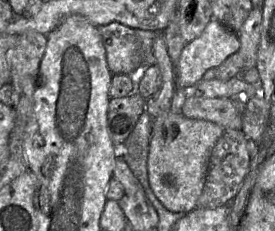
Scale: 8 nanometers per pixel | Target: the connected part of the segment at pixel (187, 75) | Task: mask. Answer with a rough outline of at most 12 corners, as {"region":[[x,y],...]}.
{"region":[[211,20],[184,47],[176,86],[190,89],[241,47],[238,33]]}

